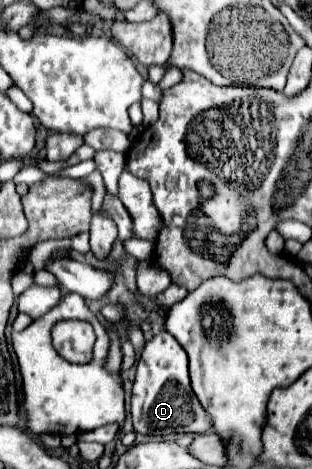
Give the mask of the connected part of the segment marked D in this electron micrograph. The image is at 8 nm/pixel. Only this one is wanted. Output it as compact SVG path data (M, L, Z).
M167 330L155 334L143 348L141 360L137 364L137 376L133 382L131 416L137 434L171 436L181 432L203 434L211 430L211 420L203 412L197 396L189 386L187 354Z

